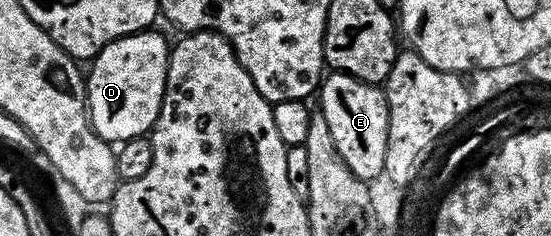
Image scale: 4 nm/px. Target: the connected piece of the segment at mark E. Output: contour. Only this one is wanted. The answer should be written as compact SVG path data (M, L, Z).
M332 71L320 83L319 95L321 104L319 110L325 114L325 120L332 131L333 142L337 145L338 153L351 170L362 180L371 182L373 178L384 173L385 149L388 145L388 102L386 93L374 84L367 84L343 72Z

